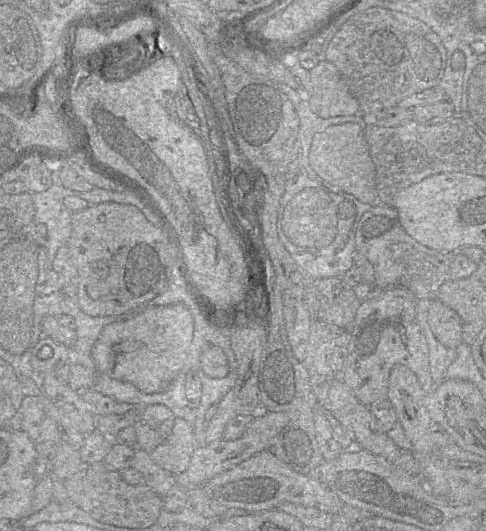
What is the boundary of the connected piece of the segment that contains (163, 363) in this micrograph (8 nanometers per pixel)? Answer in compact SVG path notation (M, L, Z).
M185 305L148 307L133 318L103 327L92 348L95 370L99 375L130 382L144 393L162 393L182 369L192 336L193 316Z

